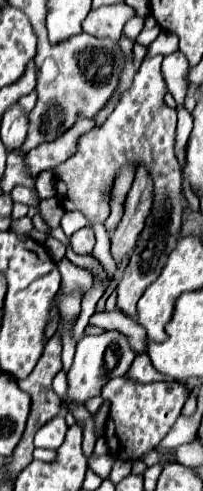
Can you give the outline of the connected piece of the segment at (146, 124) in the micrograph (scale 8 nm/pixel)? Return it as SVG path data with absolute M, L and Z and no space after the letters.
M163 55L145 57L141 67L133 79L133 85L121 95L119 105L107 117L107 121L91 129L87 135L79 139L77 153L61 163L55 169L57 181L57 197L65 211L81 211L91 223L103 223L109 215L109 203L103 197L103 187L111 187L117 171L133 161L135 165L145 165L155 181L155 205L151 215L147 217L145 229L139 235L137 247L133 249L123 279L117 285L117 303L115 307L129 317L135 317L135 305L143 295L145 287L153 283L163 269L167 255L175 249L177 233L181 229L181 165L173 155L173 137L177 125L177 111L169 109L163 103L163 95L167 93L163 77L161 77L161 61Z

